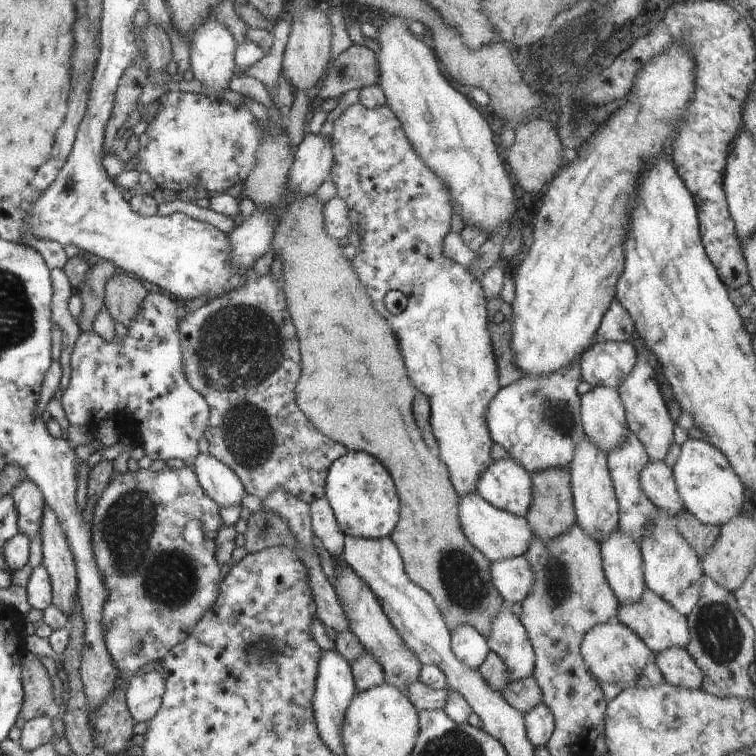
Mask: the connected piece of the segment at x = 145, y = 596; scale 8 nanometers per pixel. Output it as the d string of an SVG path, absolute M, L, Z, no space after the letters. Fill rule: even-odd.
M192 466L162 470L124 472L111 479L96 502L90 524L93 552L102 576L107 598L103 605L104 641L119 673L126 677L151 662L162 661L174 646L190 635L194 626L218 599L222 579L215 551L216 538L223 520L219 507L200 487ZM198 520L202 524L202 540L188 542L186 526Z

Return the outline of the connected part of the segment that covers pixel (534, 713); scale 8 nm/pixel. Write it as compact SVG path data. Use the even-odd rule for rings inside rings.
M542 702L525 714L526 733L530 743L536 747L544 747L552 737L555 719L548 706Z

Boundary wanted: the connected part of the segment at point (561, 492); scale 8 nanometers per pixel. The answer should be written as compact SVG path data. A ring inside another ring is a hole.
M551 467L550 469L535 471L529 474L532 501L525 518L532 532L540 536L543 541L548 541L571 530L577 522L569 470L570 467Z

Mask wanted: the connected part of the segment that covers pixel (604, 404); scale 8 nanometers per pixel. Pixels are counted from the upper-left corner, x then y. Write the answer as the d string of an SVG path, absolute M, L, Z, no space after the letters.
M593 387L580 398L583 435L607 454L621 447L630 431L617 390Z

